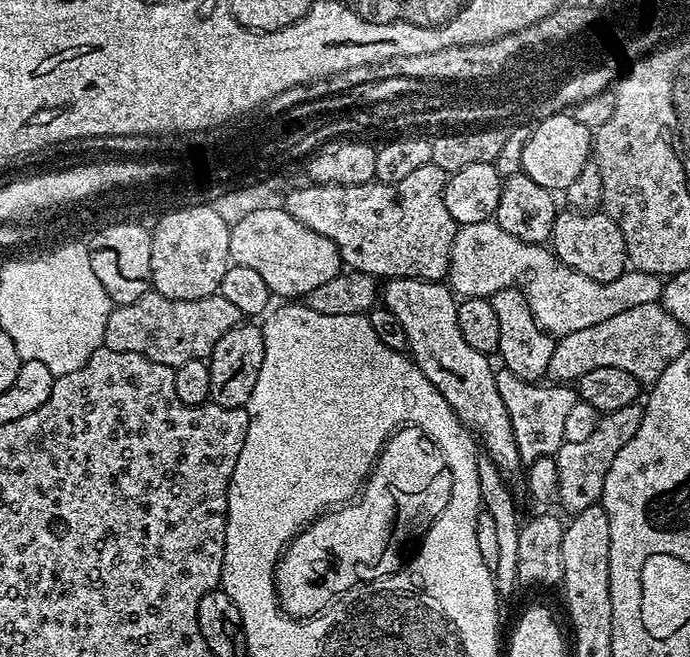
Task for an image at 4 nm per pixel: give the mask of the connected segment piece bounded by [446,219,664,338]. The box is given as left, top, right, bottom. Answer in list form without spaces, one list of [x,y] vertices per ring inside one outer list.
[[[495,219],[486,222],[462,224],[457,227],[456,237],[450,250],[450,266],[447,283],[457,297],[483,296],[491,298],[496,292],[520,289],[526,293],[526,299],[534,318],[554,338],[574,334],[574,330],[586,330],[590,326],[598,326],[598,322],[606,322],[606,318],[614,318],[614,314],[622,314],[622,310],[634,310],[634,306],[646,306],[657,303],[664,289],[664,280],[654,274],[625,270],[614,282],[594,282],[586,278],[586,274],[578,274],[570,270],[557,258],[551,247],[544,244],[531,244],[522,238],[514,238],[514,234],[506,234]]]

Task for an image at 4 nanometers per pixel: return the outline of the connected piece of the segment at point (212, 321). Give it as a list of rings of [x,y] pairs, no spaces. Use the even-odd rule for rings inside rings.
[[[149,290],[134,302],[113,307],[106,322],[103,347],[142,354],[159,364],[175,366],[209,357],[224,333],[241,320],[238,308],[220,293],[194,300],[175,300]]]

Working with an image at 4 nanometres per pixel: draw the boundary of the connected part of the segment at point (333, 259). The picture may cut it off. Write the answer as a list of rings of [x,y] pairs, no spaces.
[[[287,208],[278,210],[254,210],[245,212],[239,217],[237,224],[230,227],[230,258],[238,266],[250,266],[266,282],[273,297],[288,296],[284,298],[304,298],[314,286],[322,286],[322,282],[330,282],[342,270],[340,252],[322,234],[310,230],[310,226],[302,226],[298,218],[288,213]]]

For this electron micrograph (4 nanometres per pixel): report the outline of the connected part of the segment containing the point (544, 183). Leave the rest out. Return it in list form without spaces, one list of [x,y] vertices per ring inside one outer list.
[[[567,111],[555,113],[539,121],[532,129],[529,142],[522,153],[521,173],[534,178],[538,186],[564,190],[590,160],[593,141],[590,128],[570,115],[572,114]]]

